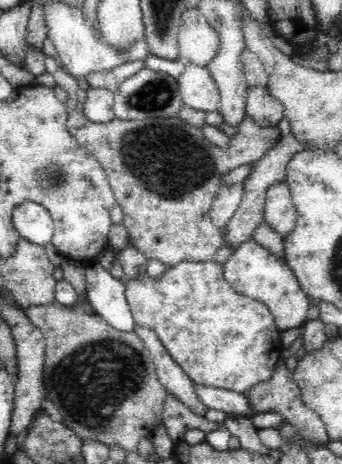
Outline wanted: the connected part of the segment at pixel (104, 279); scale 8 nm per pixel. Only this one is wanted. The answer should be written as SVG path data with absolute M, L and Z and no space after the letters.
M90 261L84 265L88 287L86 299L92 303L96 315L104 317L118 331L134 331L134 315L130 311L126 291L126 279L116 279L110 271L106 271L100 261Z

